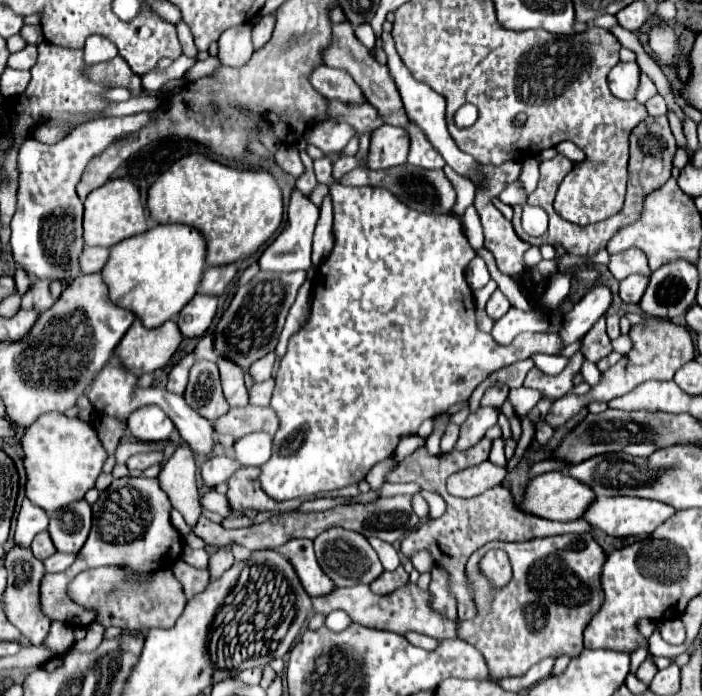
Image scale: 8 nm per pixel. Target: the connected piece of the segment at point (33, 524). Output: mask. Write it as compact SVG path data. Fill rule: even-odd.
M24 500L16 524L16 536L14 536L16 544L22 548L30 548L32 538L46 528L48 528L48 514L42 508L34 506L30 500Z

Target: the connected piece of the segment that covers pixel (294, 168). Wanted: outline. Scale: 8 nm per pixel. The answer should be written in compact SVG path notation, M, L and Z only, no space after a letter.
M282 144L282 146L278 148L278 152L274 154L274 158L276 158L276 162L278 162L288 174L292 174L294 178L298 178L298 176L304 174L304 164L302 164L298 152L294 150L294 146Z

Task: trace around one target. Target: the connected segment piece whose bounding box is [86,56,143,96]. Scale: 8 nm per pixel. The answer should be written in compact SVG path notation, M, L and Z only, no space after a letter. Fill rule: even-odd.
M116 56L114 60L102 62L102 64L87 66L86 70L88 70L90 78L96 80L96 82L108 82L108 84L114 84L114 86L130 88L132 96L138 96L143 91L140 76L130 72L130 66L120 56Z

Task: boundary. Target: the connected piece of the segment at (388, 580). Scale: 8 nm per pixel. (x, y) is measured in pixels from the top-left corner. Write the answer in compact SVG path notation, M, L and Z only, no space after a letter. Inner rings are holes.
M398 566L394 572L384 572L380 578L376 578L372 584L370 584L370 590L378 596L384 596L384 594L390 594L402 586L408 584L408 574L402 566Z

